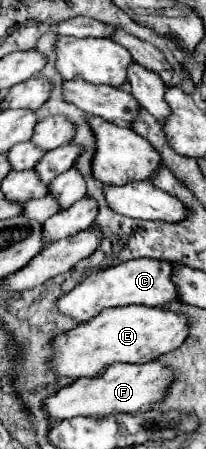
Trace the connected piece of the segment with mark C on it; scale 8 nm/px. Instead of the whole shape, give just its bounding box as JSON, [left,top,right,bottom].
[56,259,176,321]

